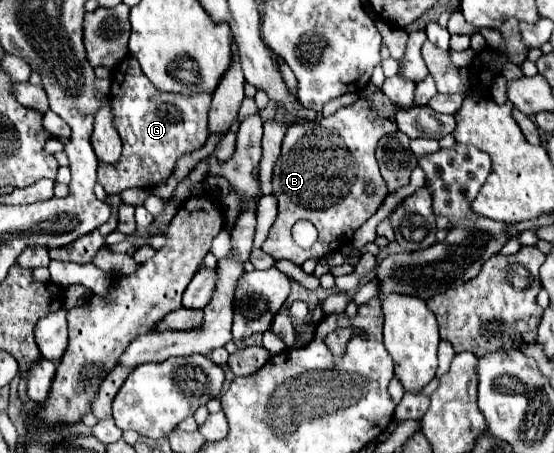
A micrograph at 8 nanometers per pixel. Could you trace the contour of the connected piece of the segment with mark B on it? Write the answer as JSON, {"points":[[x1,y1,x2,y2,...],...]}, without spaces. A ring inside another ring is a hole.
{"points":[[373,95,369,99,357,99,353,105,341,107,333,115,321,117,317,121,293,123,287,129,287,135,285,135,283,147,281,147,281,155,273,169,273,179,271,179,273,193,271,195,277,199,279,213,263,243,263,251,269,253,273,259,289,259,295,265,303,265,307,259,319,259,323,255,331,255,331,253,337,253,343,247,347,247,353,241,353,233,379,209,379,205,383,203,383,199,387,195,387,183,383,181,383,177,379,173,379,165,375,165,375,145,377,145,379,137,395,131,395,127,397,125,393,119,393,105,383,95],[327,135,337,135,337,139,335,141,325,139],[365,181,373,181,377,185,377,191,371,197,365,195,365,191,363,191],[299,219,311,221,319,231,319,239,311,249,299,249,293,243,291,227]]}

